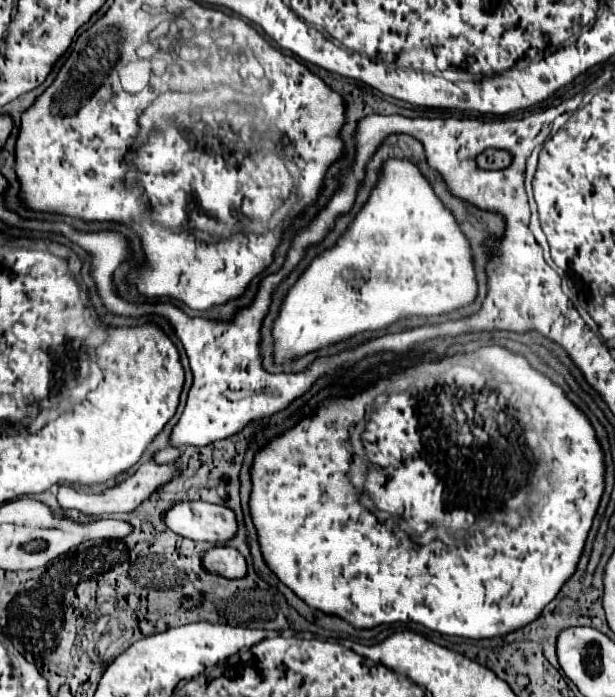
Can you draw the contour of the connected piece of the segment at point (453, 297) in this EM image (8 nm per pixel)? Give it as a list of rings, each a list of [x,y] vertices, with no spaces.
[[[399,159],[387,161],[367,207],[354,218],[338,243],[314,258],[311,267],[299,277],[293,289],[289,289],[281,305],[281,315],[273,325],[275,361],[285,363],[287,359],[349,339],[355,333],[383,329],[395,319],[411,315],[439,315],[453,311],[455,307],[469,305],[477,295],[471,251],[465,235],[451,219],[453,215],[443,209],[431,185],[413,163]]]

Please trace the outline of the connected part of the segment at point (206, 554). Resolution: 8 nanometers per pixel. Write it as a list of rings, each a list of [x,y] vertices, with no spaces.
[[[215,545],[211,549],[205,549],[201,553],[201,565],[205,571],[223,575],[229,579],[243,577],[247,571],[245,557],[237,549],[227,547],[227,545]]]

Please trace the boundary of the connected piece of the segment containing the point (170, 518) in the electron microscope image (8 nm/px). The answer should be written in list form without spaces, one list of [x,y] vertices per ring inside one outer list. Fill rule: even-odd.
[[[179,501],[163,515],[165,525],[187,539],[223,543],[237,531],[231,509],[205,501]]]

